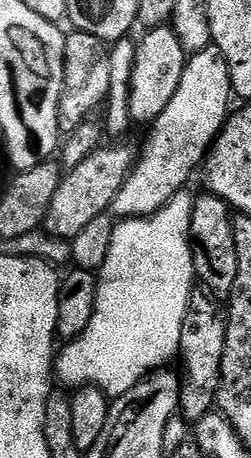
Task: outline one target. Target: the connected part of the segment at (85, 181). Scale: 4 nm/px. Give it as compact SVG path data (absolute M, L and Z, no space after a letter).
M121 141L116 145L102 146L100 151L91 153L87 161L68 168L64 172L59 189L51 201L49 211L45 214L44 230L61 240L75 240L88 226L98 222L100 215L110 210L116 195L128 181L130 172L139 159L138 152L133 152Z

